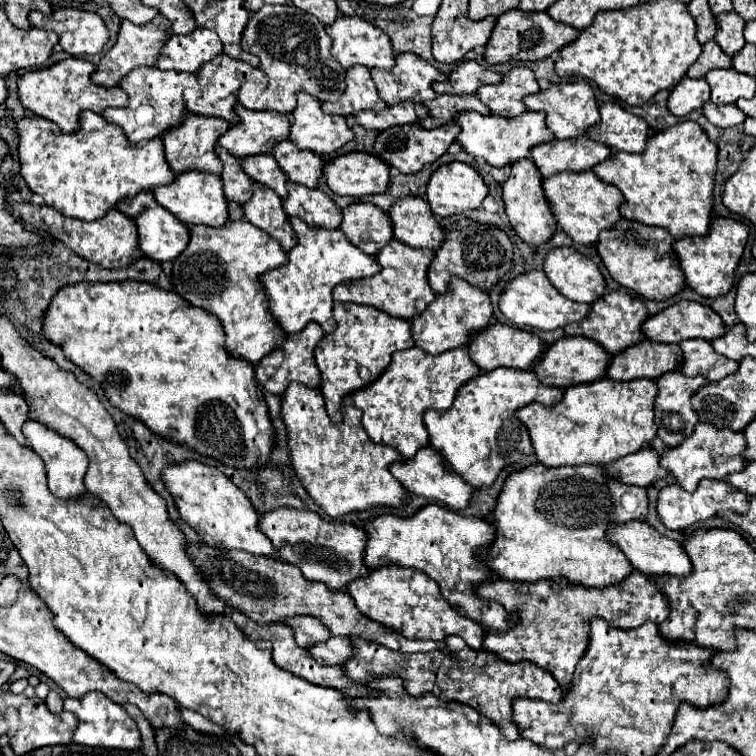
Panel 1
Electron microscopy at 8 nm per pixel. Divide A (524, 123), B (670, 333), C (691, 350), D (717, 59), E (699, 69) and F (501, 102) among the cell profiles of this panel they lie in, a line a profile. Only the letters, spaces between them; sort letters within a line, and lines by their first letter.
A
B
C
D E
F

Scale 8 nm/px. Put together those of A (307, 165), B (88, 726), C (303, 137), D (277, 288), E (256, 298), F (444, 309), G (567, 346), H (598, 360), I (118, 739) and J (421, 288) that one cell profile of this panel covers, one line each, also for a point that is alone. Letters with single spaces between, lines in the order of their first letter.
A
B I
C
D
E
F
G H
J

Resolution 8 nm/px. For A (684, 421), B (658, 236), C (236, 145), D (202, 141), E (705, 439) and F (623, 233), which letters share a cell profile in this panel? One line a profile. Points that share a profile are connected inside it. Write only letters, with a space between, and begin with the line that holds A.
A
B F
C
D
E

